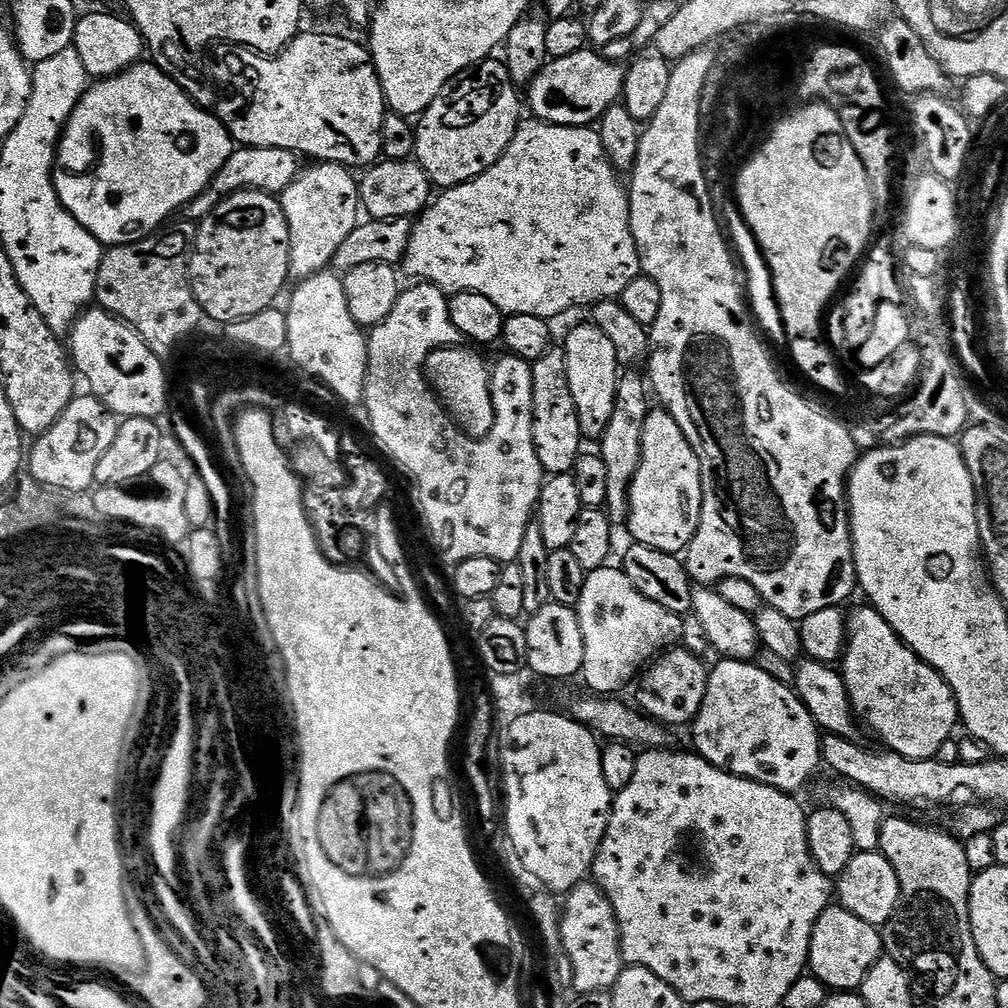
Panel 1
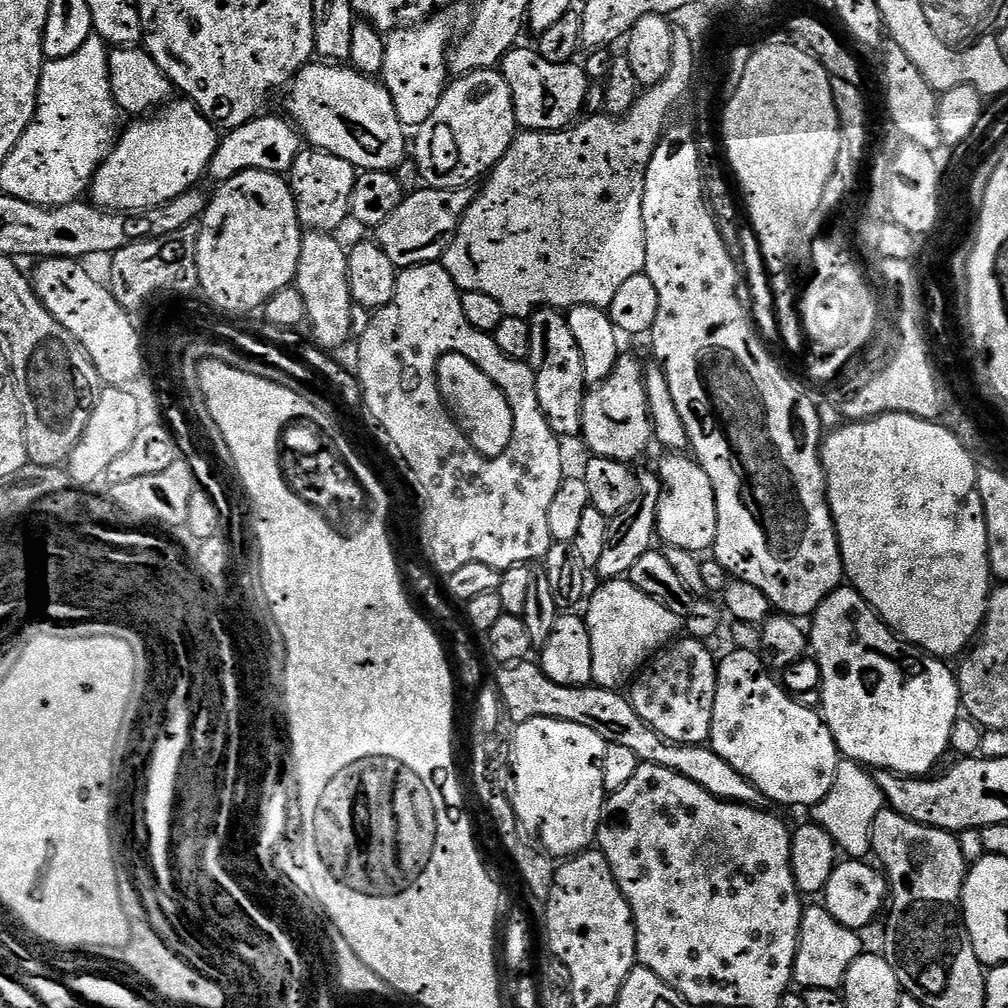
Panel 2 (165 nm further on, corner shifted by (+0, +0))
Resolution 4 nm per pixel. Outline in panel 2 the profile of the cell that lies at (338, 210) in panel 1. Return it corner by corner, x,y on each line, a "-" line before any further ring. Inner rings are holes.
302,150
296,155
290,169
292,197
296,203
296,213
301,225
313,232
335,233
335,228
349,219
352,211
352,195
358,169
346,158
338,158
329,152

